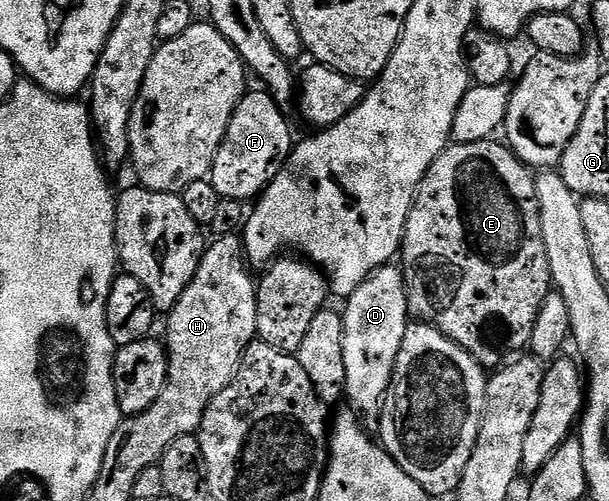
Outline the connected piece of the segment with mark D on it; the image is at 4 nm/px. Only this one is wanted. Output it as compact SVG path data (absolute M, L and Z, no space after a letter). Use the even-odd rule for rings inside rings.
M396 264L380 267L346 299L343 306L346 398L361 415L376 416L388 395L398 354L410 325L408 285L404 282L403 269Z

